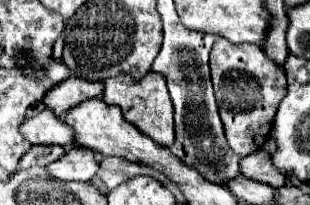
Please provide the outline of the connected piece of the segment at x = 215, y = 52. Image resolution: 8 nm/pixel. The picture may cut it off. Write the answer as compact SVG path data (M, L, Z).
M218 38L210 50L210 68L218 112L230 148L238 156L258 152L270 138L274 114L286 96L284 68L266 58L264 48L258 44L234 46L224 38Z

